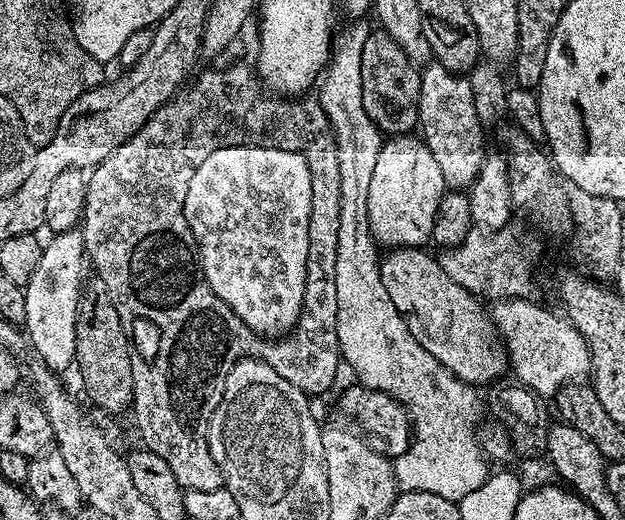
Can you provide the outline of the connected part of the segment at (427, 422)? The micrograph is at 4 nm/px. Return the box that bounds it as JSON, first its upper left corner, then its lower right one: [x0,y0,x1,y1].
[319,21,491,504]

